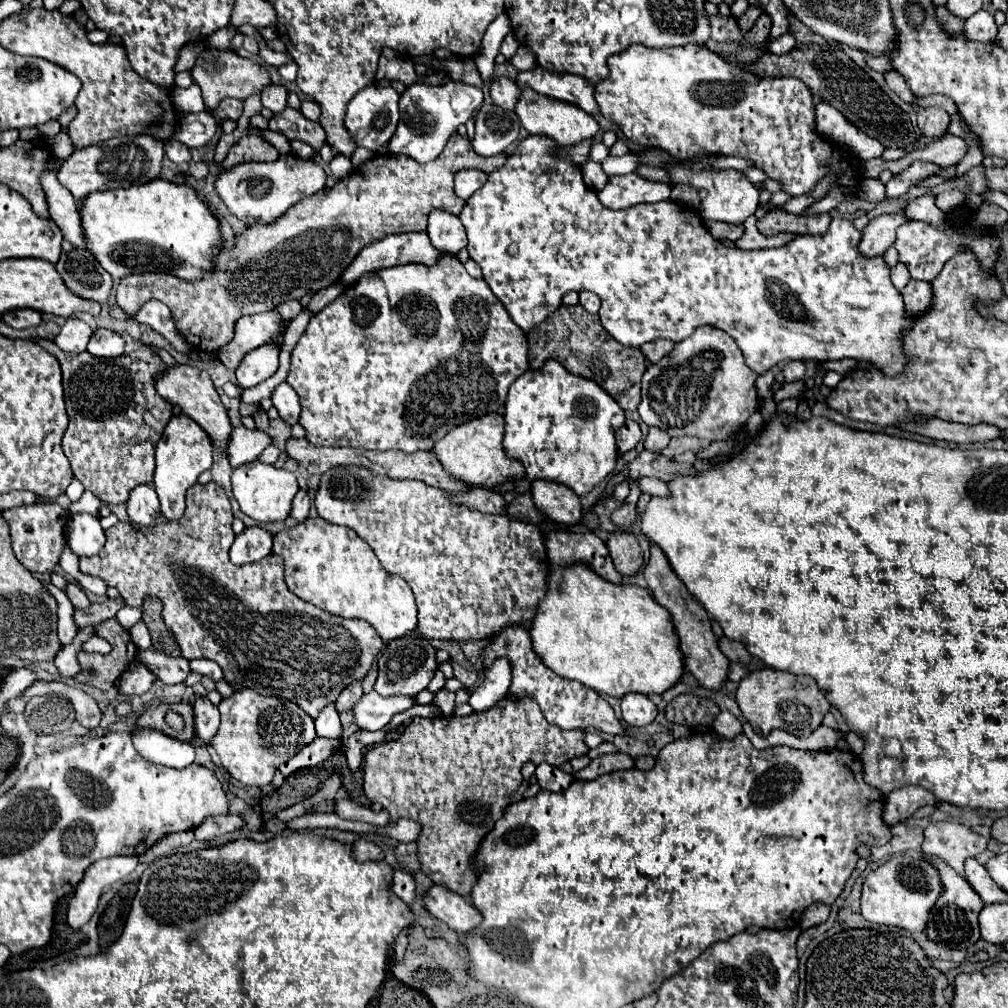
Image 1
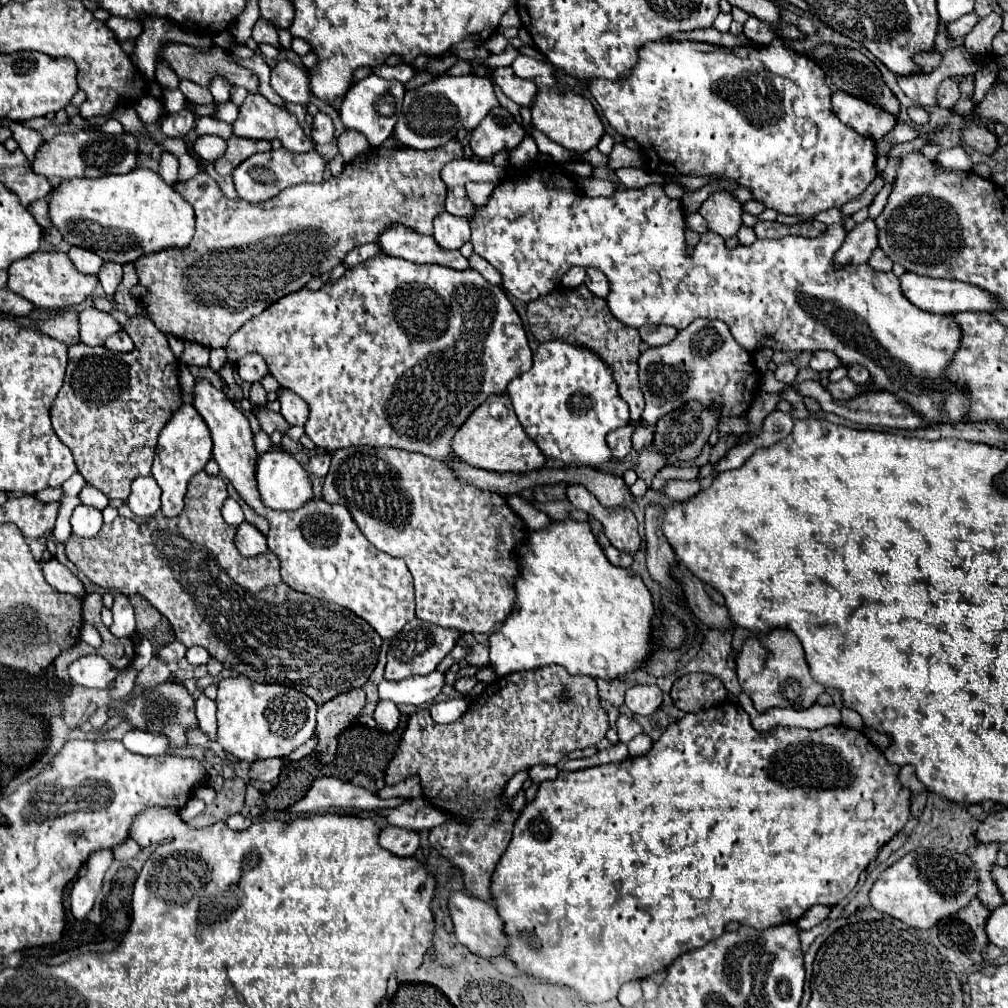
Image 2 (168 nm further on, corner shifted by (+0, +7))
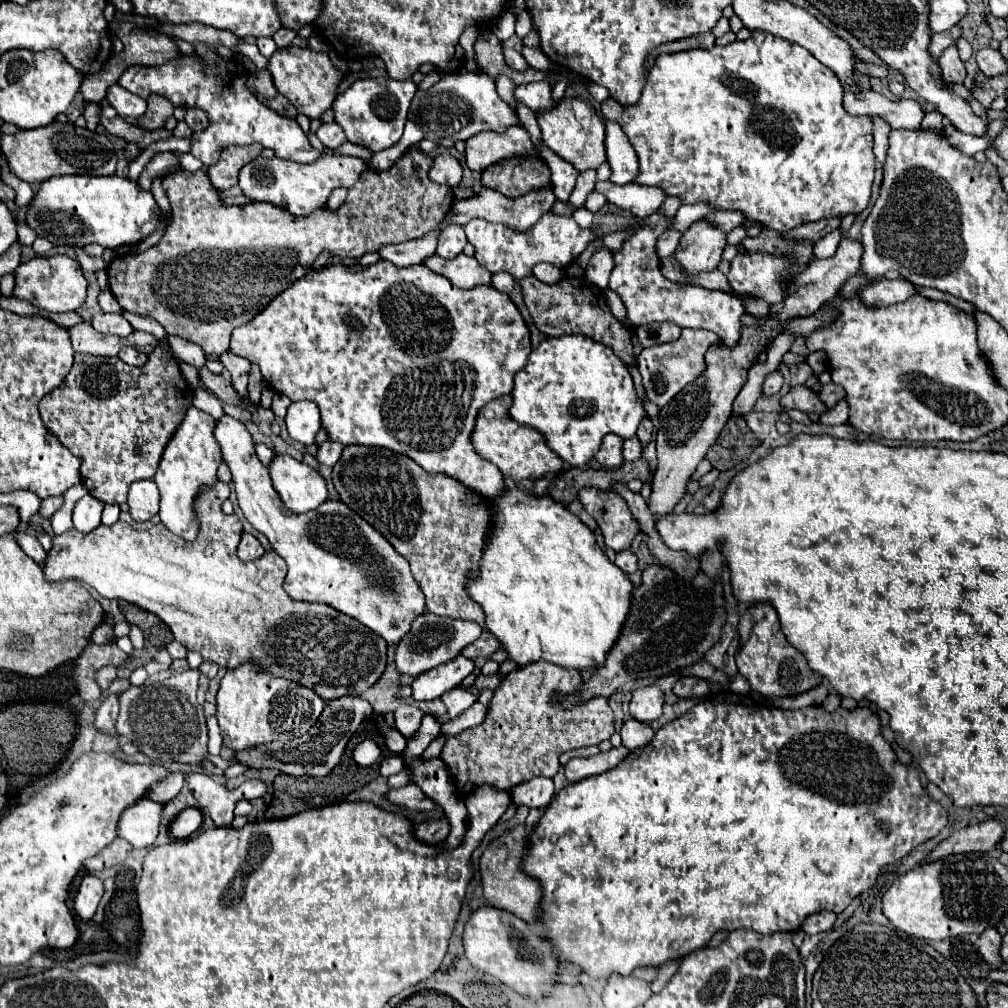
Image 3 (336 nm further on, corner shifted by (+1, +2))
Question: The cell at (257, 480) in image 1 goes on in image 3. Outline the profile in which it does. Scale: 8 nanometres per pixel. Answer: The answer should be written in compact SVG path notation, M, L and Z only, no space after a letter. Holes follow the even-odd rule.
M274 455L270 463L270 479L282 503L292 513L312 511L328 499L324 477L290 455Z

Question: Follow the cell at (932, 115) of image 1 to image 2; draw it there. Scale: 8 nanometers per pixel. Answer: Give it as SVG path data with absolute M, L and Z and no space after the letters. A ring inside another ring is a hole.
M945 78L945 82L941 82L941 86L937 90L937 102L939 102L939 106L945 108L945 110L951 110L957 104L959 96L961 96L959 80Z

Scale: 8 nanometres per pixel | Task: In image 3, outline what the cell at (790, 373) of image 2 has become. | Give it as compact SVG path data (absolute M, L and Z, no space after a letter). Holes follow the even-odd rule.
M772 371L772 373L766 377L766 381L764 381L764 395L774 395L774 393L778 393L780 387L782 387L782 383L784 383L782 373L780 373L780 371Z

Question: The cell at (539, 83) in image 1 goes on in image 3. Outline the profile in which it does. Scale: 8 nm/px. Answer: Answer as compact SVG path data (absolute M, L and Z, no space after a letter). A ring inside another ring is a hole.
M506 49L504 51L504 57L506 57L506 65L510 67L510 69L514 69L514 71L518 71L518 73L524 73L530 65L526 63L526 59L518 53L518 51L514 51L514 49Z

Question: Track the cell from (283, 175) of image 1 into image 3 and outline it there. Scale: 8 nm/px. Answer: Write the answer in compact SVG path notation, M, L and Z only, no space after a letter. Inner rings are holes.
M322 153L318 161L308 165L284 161L278 157L272 159L256 157L246 167L242 167L238 185L242 193L252 201L268 201L288 209L292 215L308 215L310 211L326 205L326 199L332 189L352 187L360 177L360 171L364 171L364 167L366 163L362 159L350 155L338 155L338 153Z

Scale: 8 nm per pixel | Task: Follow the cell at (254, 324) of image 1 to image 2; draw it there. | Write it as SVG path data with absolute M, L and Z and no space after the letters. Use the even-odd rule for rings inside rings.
M377 254L377 256L369 258L361 266L347 270L337 282L323 284L315 292L301 288L301 290L277 300L273 304L271 334L269 334L269 318L271 318L271 306L267 310L263 310L259 316L245 322L245 326L241 326L231 336L229 344L225 346L227 360L237 362L241 356L245 356L249 352L261 354L269 366L269 372L277 378L277 382L283 388L299 394L309 404L311 416L305 424L305 434L315 442L315 446L319 446L327 452L335 452L339 448L349 448L349 444L351 446L391 446L391 448L403 448L409 452L419 452L429 458L437 458L441 462L455 462L459 458L453 454L451 440L453 440L455 432L463 426L463 422L469 418L469 414L475 408L479 408L491 394L503 394L507 390L507 384L515 376L527 372L533 364L533 358L531 358L533 354L527 344L527 334L525 334L523 322L521 322L517 310L513 308L513 304L509 302L505 290L501 290L501 286L489 284L475 270L457 272L457 270L449 270L445 266L435 266L435 264L421 266L421 264L413 264L413 262L407 262L407 260L401 260L395 256L387 256L387 254Z

